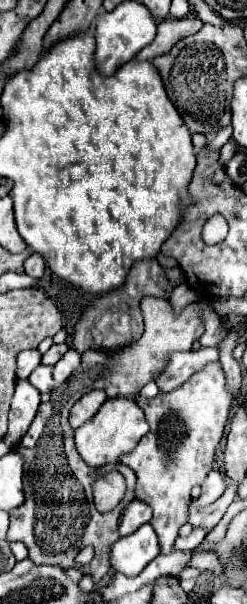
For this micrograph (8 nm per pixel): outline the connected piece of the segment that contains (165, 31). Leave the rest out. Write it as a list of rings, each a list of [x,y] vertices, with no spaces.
[[[186,16],[182,20],[166,18],[158,24],[158,34],[156,34],[154,42],[150,46],[146,46],[136,58],[138,60],[152,60],[158,54],[166,54],[176,42],[180,42],[186,36],[196,34],[202,26],[204,26],[204,22],[200,18],[194,18],[194,16]]]

